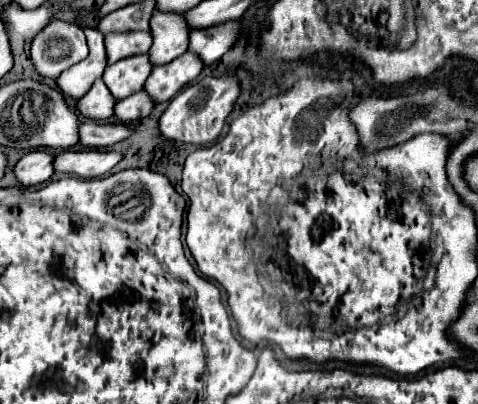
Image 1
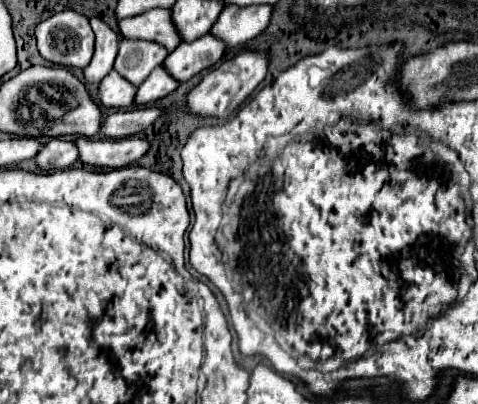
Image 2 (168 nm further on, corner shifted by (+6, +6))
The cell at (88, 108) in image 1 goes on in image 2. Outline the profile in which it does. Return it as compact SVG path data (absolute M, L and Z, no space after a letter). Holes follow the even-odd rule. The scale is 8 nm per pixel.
M112 71L102 79L96 101L102 107L132 107L136 91L138 91L136 85L126 81L120 73Z

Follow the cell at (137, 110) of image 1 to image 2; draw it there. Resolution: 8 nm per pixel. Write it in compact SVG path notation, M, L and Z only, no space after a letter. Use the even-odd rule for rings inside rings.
M158 67L158 69L154 69L154 73L150 73L150 77L138 87L136 105L154 103L154 101L166 97L168 93L176 91L178 85L180 85L180 81L176 81L170 73L166 73L164 67Z

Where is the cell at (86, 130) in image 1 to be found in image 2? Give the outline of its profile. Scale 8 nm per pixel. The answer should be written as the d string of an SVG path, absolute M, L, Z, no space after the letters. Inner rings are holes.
M136 107L128 111L118 111L106 117L100 135L102 137L112 137L112 139L122 139L122 137L132 137L140 133L142 129L150 127L158 117L164 115L164 109L160 107Z

